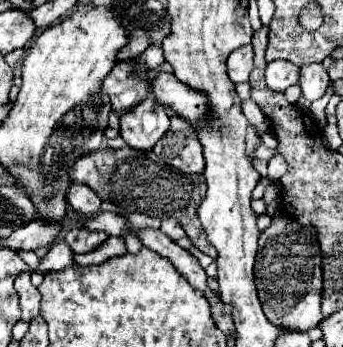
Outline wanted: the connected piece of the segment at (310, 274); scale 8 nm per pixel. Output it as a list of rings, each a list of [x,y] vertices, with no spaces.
[[[273,217],[271,225],[259,237],[259,251],[255,259],[255,283],[265,317],[279,329],[309,331],[323,321],[319,299],[323,289],[321,257],[315,233],[295,219]]]

